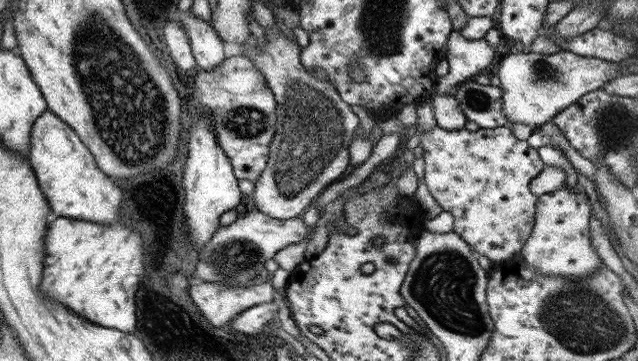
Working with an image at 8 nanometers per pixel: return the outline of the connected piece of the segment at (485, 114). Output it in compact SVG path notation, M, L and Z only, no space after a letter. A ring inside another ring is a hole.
M472 79L457 84L451 94L466 120L475 122L478 127L495 128L509 125L501 109L499 87L481 85Z

